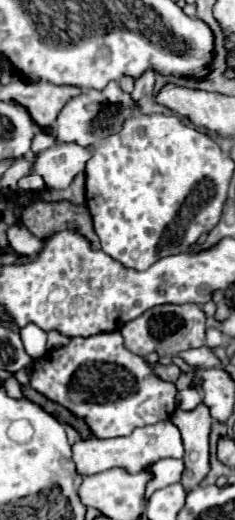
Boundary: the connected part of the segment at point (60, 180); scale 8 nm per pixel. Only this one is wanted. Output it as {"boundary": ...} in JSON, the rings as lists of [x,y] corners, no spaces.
{"boundary":[[[60,143],[38,153],[34,173],[38,173],[48,189],[66,189],[72,179],[84,171],[86,161],[92,157],[92,149]]]}

